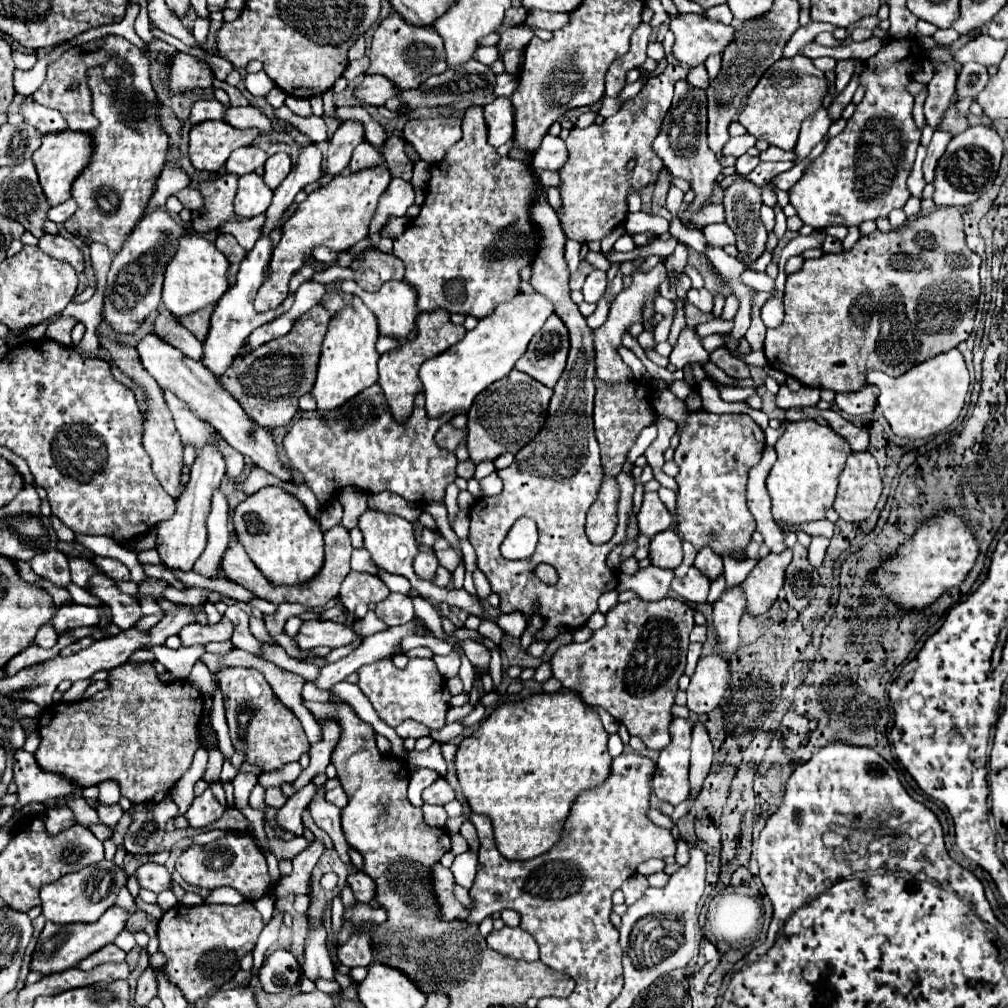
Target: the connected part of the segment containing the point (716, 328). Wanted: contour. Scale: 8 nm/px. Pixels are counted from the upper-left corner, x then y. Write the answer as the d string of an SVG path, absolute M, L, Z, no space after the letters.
M714 319L705 324L700 324L696 327L697 333L700 337L704 338L712 334L724 334L731 332L733 328L733 320Z

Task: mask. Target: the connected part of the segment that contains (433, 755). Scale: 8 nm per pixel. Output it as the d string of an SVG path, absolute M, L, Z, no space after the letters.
M434 742L434 744L432 744L428 750L424 750L424 752L412 750L412 752L408 754L408 762L416 764L416 766L420 766L420 768L432 768L432 770L436 770L442 778L444 778L446 772L448 772L448 764L446 764L446 760L444 760L444 756L442 756L442 752L440 752L440 744L438 744L438 742Z

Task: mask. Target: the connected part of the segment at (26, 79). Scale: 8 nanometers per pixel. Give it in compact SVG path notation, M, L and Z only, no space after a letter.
M68 46L58 48L58 50L50 52L50 54L46 54L46 60L38 60L32 70L16 70L16 72L14 72L14 88L16 88L16 92L22 94L22 96L32 94L32 92L44 82L48 60L50 60L50 58L56 58L56 56L62 54L66 48L68 48Z

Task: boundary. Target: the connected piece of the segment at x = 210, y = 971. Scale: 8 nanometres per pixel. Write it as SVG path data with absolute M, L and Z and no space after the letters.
M242 902L238 906L178 904L166 910L158 924L160 950L166 956L166 978L172 984L178 984L190 1004L196 1004L200 998L212 994L234 978L240 970L240 960L256 946L260 932L254 930L262 930L262 926L264 920L250 902Z

